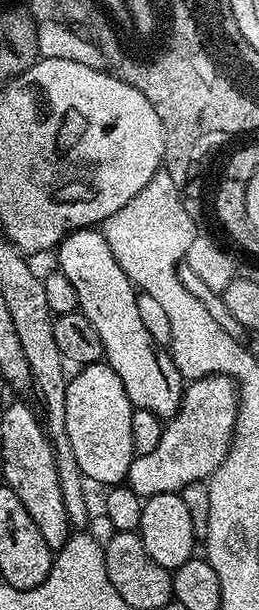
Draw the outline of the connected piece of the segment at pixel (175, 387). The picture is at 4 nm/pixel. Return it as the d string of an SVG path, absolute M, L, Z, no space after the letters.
M101 229L74 230L58 243L56 253L57 269L62 270L68 280L72 280L72 288L76 288L78 297L78 310L92 324L92 328L96 328L102 341L104 361L112 368L112 372L116 372L116 376L120 376L120 384L124 384L124 392L128 392L130 405L139 410L150 410L163 420L173 418L181 408L184 389L182 373L170 359L169 349L158 346L152 336L148 336L148 328L144 328L144 320L140 320L140 308L136 308L136 287L124 268L116 264L116 256L112 256L112 248L108 248L108 240L102 235Z

